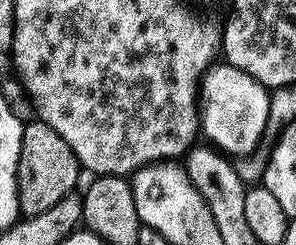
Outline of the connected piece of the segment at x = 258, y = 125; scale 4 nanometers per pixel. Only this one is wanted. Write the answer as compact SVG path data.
M225 63L218 64L207 69L200 82L201 132L207 133L223 154L250 153L257 147L262 132L267 132L271 94L252 75Z

